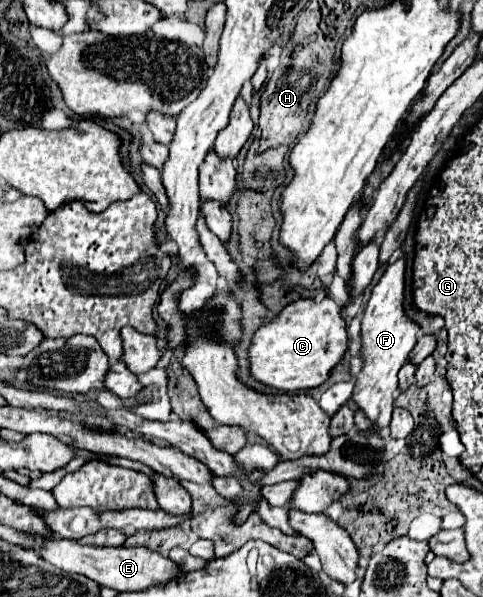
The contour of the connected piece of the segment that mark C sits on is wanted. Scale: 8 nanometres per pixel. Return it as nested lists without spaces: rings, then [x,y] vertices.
[[[306,298],[296,300],[280,310],[280,314],[258,328],[252,336],[252,344],[248,348],[248,366],[252,380],[284,390],[310,390],[320,386],[330,370],[340,364],[348,346],[346,322],[342,318],[340,306],[332,298],[324,298],[320,302]]]

